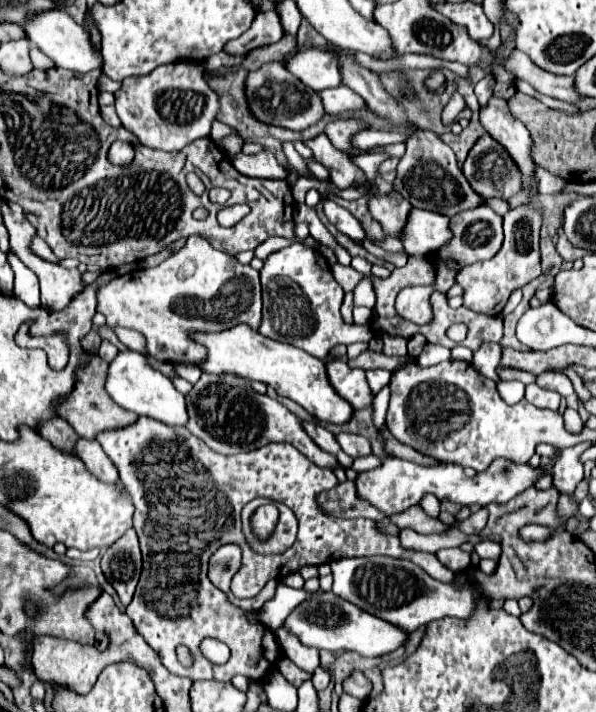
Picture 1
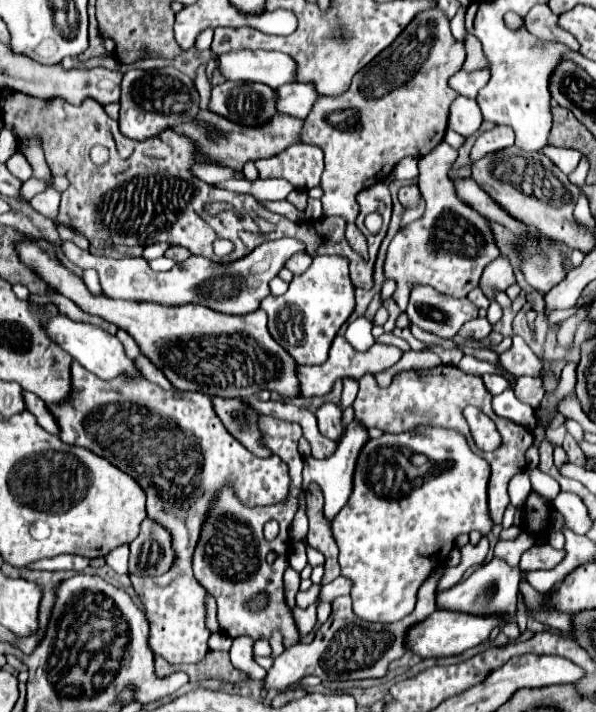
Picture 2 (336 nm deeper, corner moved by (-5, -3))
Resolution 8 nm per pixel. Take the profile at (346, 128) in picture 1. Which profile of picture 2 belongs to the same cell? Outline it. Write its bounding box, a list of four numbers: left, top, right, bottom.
[300,7,464,260]

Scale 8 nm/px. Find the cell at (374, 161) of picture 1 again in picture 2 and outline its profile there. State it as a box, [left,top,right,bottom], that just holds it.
[398,187,420,209]

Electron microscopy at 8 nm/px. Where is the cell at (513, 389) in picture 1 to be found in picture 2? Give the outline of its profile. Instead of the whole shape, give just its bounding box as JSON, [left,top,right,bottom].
[492,389,536,431]

